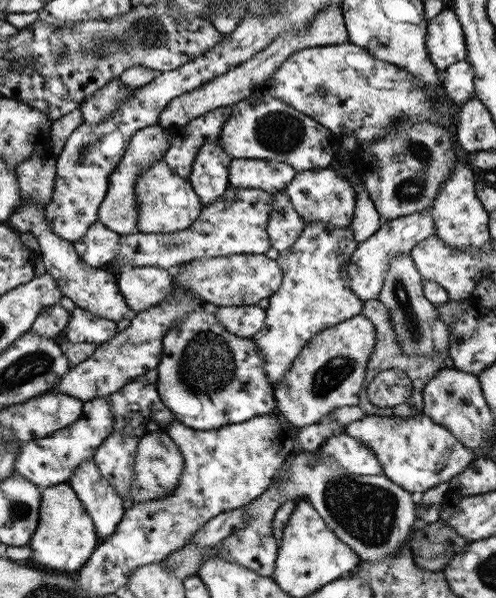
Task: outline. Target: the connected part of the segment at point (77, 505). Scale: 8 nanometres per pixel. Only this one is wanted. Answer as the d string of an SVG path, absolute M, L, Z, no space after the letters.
M67 482L41 489L40 524L33 533L28 546L33 553L33 560L43 565L43 571L74 575L88 563L97 549L96 527L87 515L83 502L76 496L76 490Z

